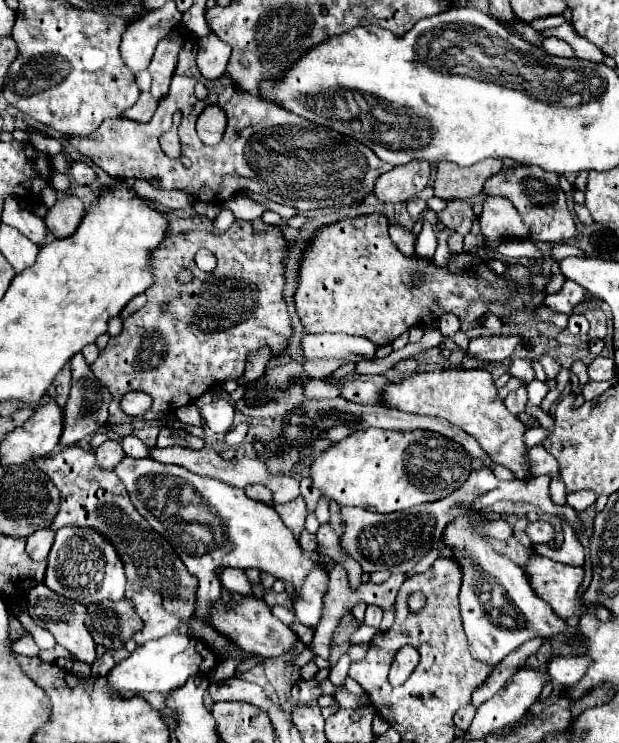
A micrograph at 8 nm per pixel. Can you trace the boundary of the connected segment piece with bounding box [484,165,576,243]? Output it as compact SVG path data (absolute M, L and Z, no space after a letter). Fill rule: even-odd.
M520 165L518 169L504 169L490 177L484 185L486 195L502 195L514 203L522 221L530 227L534 241L562 243L576 231L576 223L566 205L566 193L560 187L560 175L538 169L536 165Z

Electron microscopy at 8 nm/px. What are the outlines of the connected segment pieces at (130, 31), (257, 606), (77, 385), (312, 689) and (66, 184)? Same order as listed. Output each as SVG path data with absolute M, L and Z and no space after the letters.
M170 1L160 9L146 13L126 29L120 53L134 75L150 65L158 41L166 37L172 31L172 27L180 21L182 13L176 9L176 3Z
M246 597L244 603L240 605L236 603L230 607L226 607L226 603L220 599L212 609L212 627L222 631L228 639L238 643L242 649L260 657L278 657L282 653L288 653L288 649L296 641L294 631L270 613L270 607L264 603L264 599L254 599L254 597Z
M76 353L70 361L72 365L72 389L70 389L70 397L68 403L64 405L64 429L60 435L60 447L70 447L76 441L94 435L108 419L108 405L112 401L110 391L94 377L92 369L88 367L86 359L82 353Z
M320 677L314 681L300 681L298 685L294 685L292 687L292 699L296 699L300 705L310 705L312 701L316 701L322 695L318 681L320 681Z
M55 170L52 171L51 185L55 190L69 193L71 179L69 175L61 174Z

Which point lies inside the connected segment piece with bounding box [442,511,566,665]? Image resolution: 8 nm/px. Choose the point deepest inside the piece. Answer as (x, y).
(499, 611)

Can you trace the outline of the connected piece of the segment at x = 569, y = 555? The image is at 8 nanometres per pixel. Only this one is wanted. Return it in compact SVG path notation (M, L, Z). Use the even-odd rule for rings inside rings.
M562 519L562 531L564 531L564 545L558 549L552 549L548 545L544 545L548 553L544 553L542 556L554 561L562 561L562 563L570 563L570 565L582 567L584 565L584 547L576 539L576 533L574 533L572 525L566 519Z

